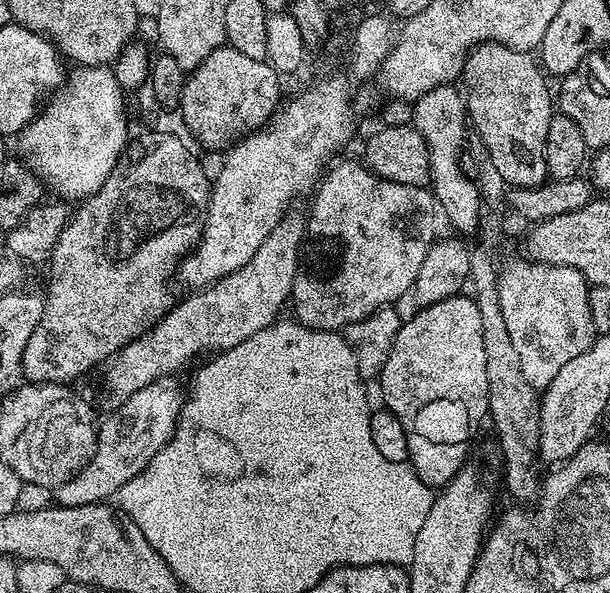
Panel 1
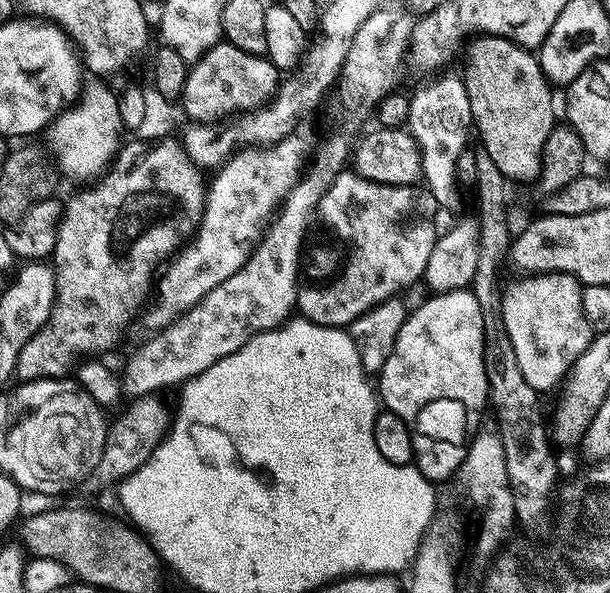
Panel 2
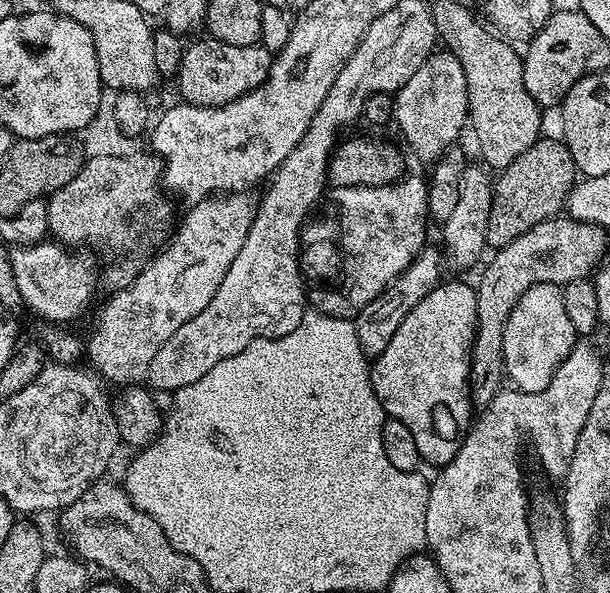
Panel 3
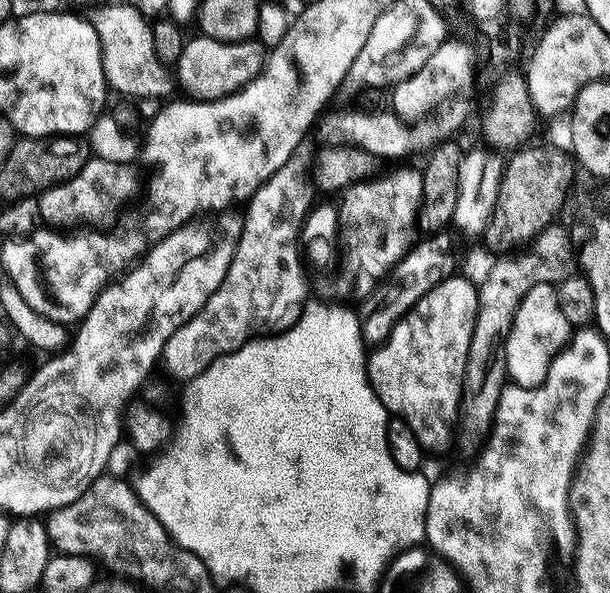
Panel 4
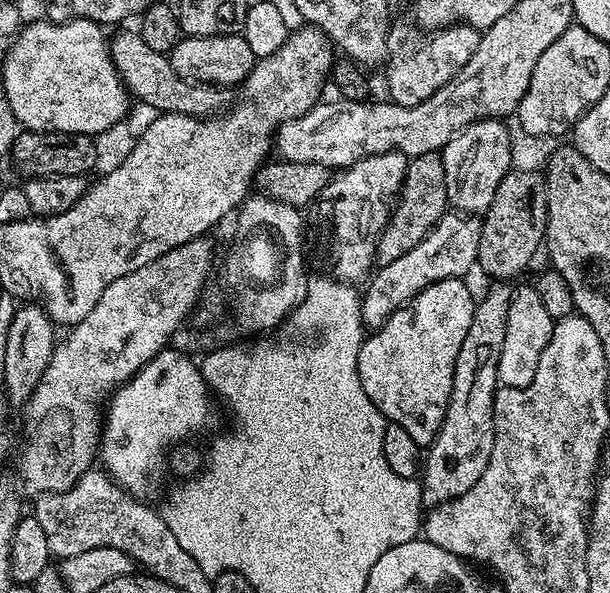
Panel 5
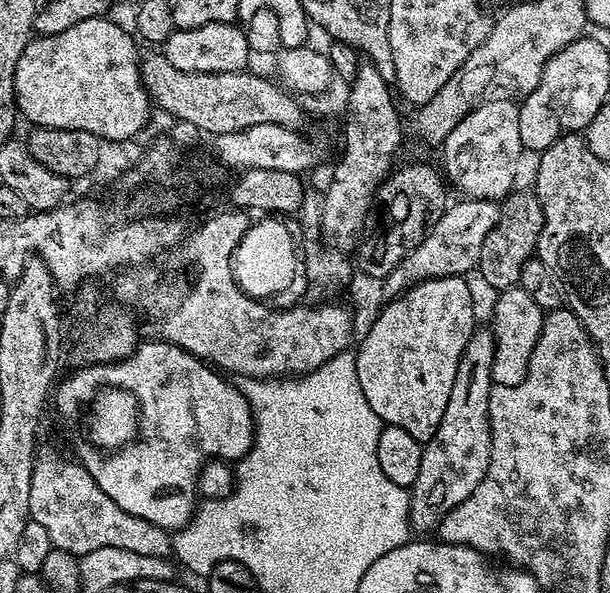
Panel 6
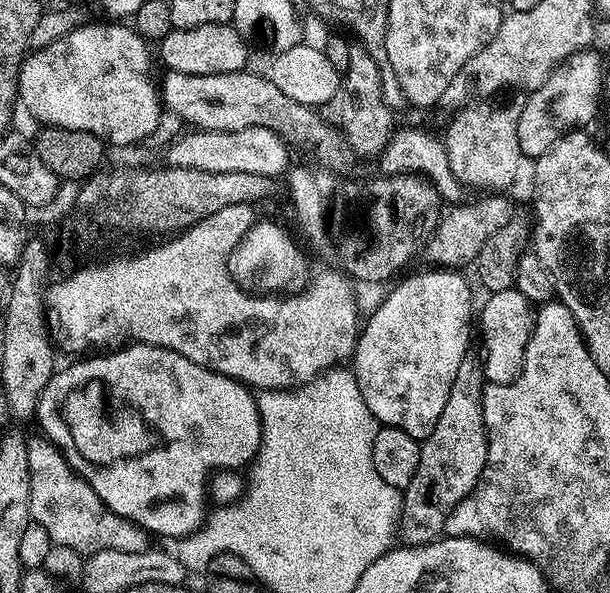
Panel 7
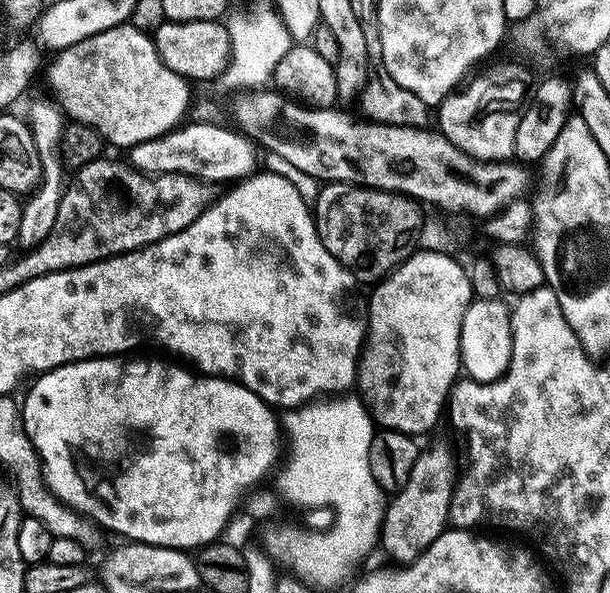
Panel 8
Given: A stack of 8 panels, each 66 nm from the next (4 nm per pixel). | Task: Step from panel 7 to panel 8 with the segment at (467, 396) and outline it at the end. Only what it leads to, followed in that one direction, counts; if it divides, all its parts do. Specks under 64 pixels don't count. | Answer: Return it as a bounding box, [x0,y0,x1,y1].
[379,444,457,565]

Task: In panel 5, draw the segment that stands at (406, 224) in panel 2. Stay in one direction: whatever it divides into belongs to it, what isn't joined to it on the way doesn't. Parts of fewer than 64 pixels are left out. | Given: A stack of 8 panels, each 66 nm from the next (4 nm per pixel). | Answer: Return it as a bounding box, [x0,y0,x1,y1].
[323,150,409,281]

